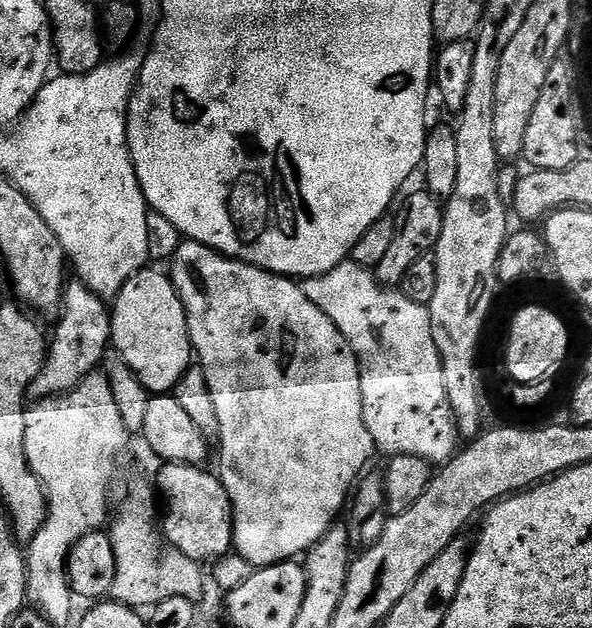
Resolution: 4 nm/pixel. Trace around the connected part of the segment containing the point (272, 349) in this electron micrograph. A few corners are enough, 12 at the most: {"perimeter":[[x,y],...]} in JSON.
{"perimeter":[[168,268],[233,550],[305,556],[376,451],[360,360],[301,286]]}

